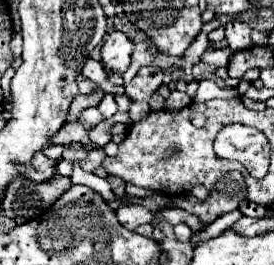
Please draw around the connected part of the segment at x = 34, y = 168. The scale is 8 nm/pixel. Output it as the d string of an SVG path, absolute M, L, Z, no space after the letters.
M35 153L35 157L31 159L31 165L19 167L19 173L41 183L41 181L47 181L49 177L53 177L57 173L57 169L55 169L53 159L47 159L43 153Z

